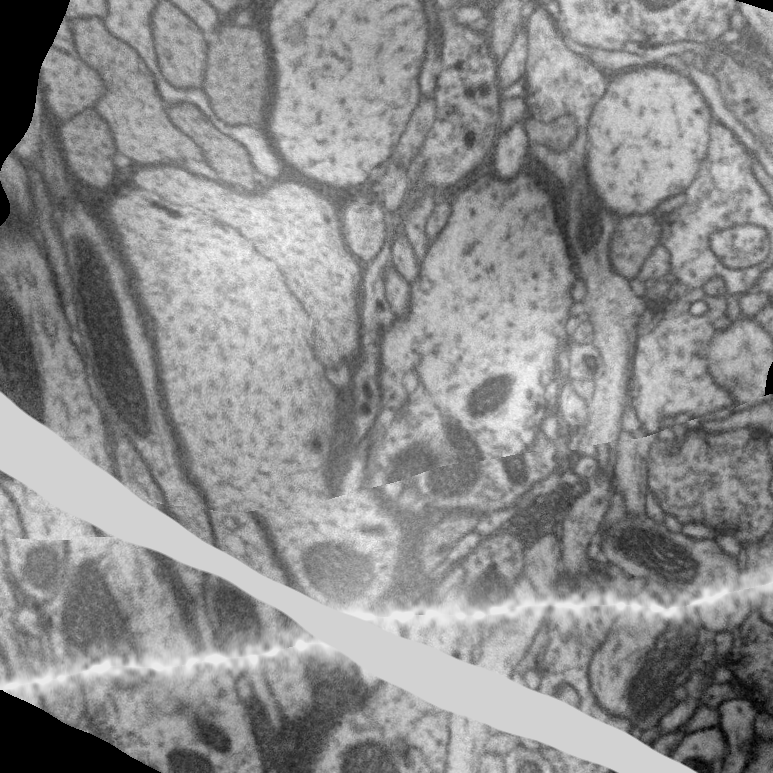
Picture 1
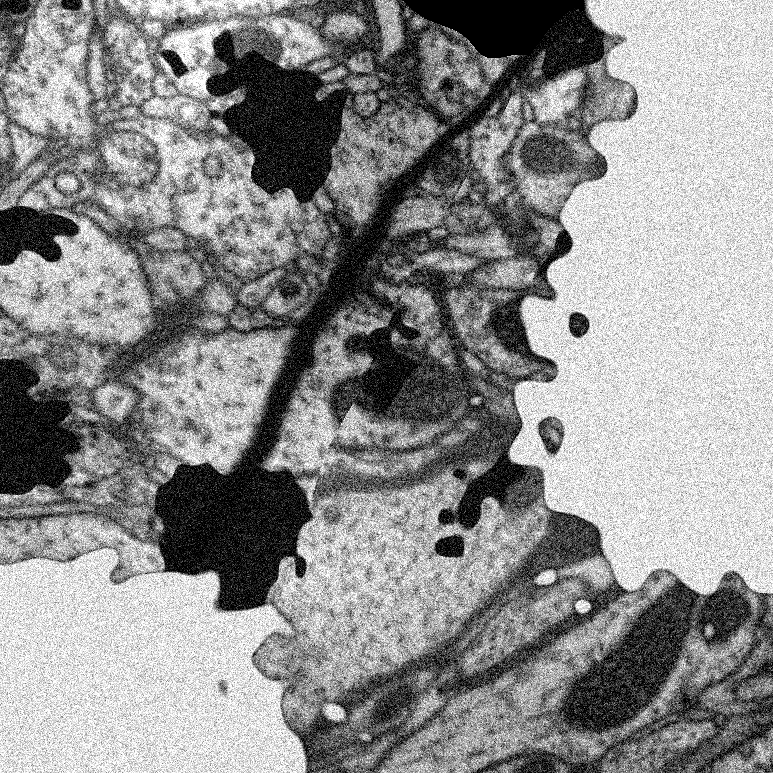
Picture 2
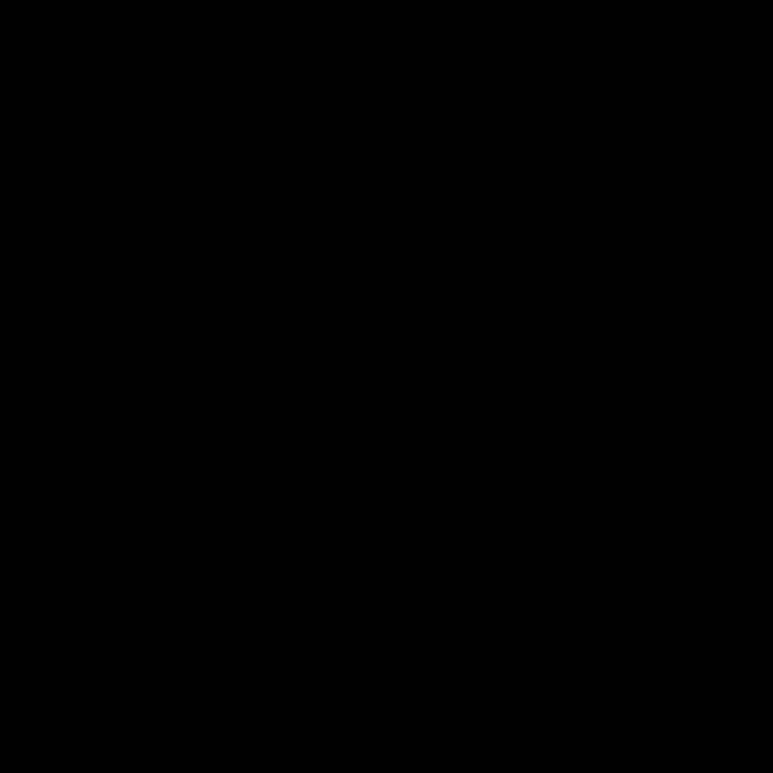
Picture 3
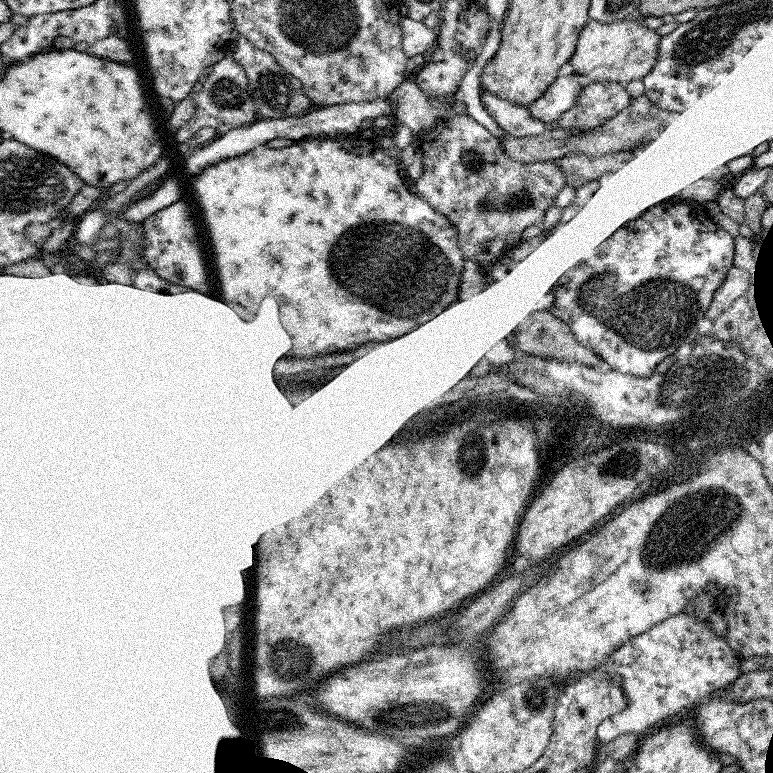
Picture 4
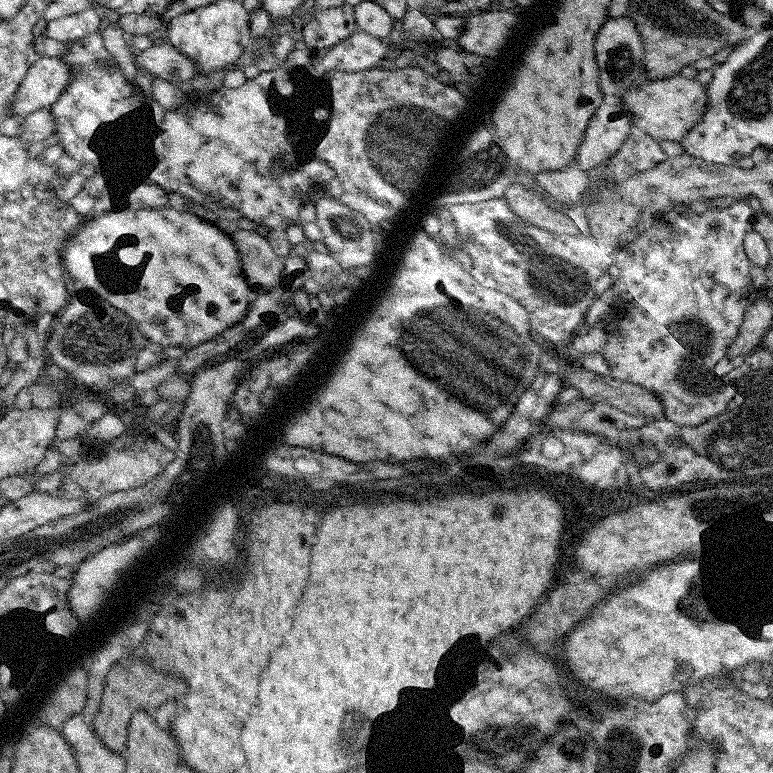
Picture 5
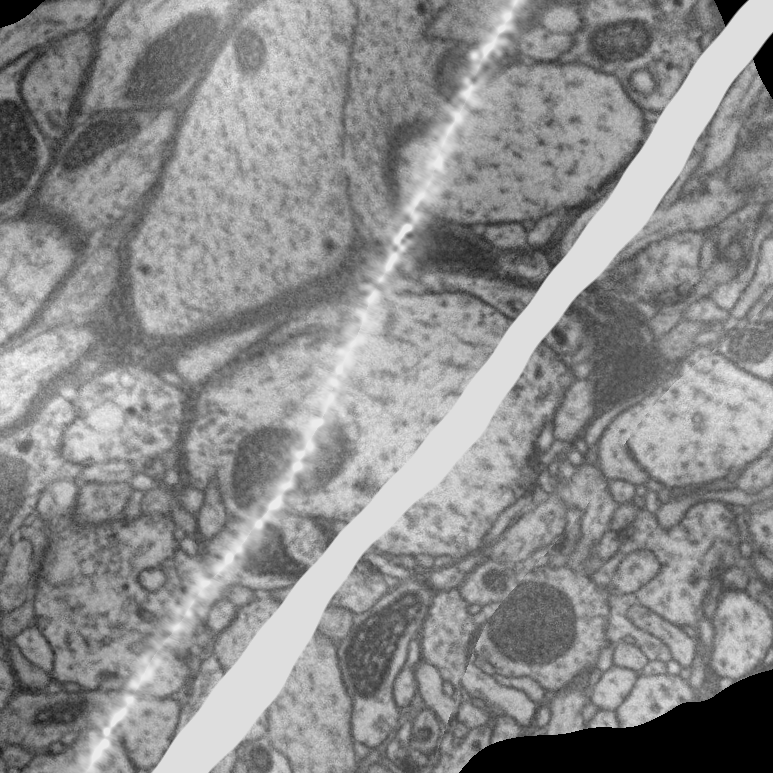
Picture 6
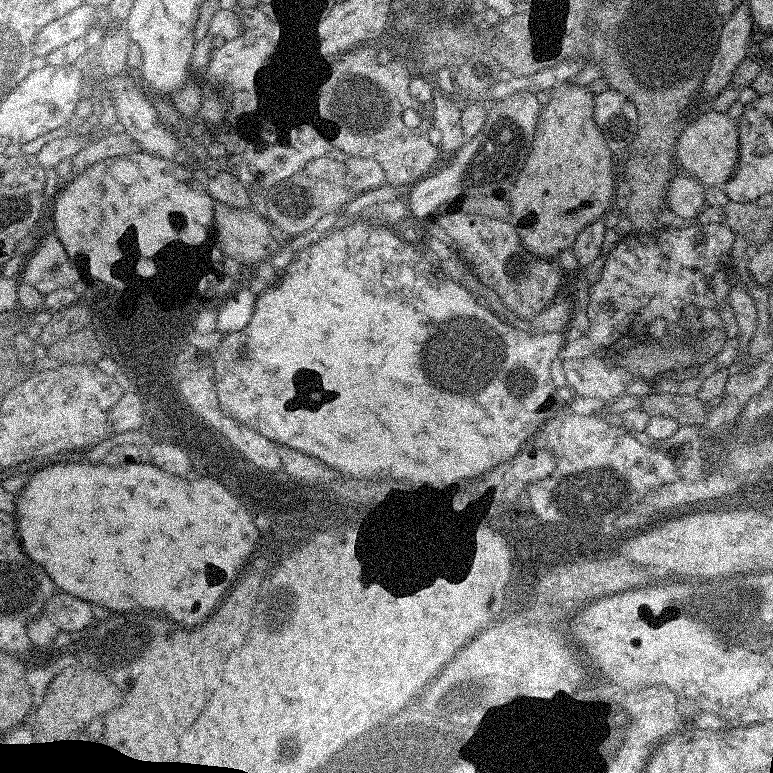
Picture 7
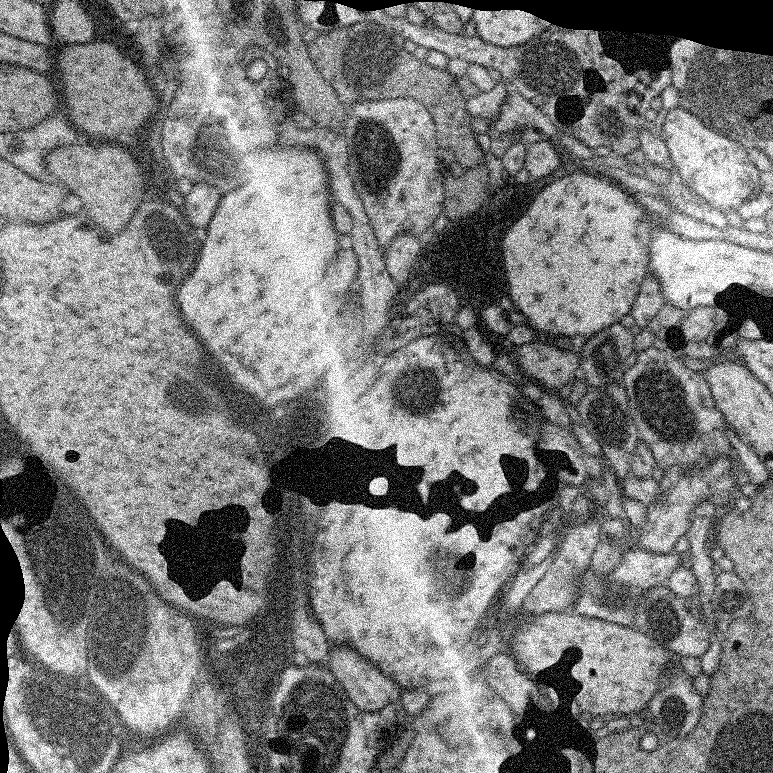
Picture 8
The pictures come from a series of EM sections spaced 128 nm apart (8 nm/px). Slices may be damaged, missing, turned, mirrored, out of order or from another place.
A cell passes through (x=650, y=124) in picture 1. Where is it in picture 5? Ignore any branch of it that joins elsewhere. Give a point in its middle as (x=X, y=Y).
(x=174, y=276)

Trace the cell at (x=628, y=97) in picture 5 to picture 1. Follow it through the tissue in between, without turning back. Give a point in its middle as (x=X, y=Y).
(x=655, y=641)

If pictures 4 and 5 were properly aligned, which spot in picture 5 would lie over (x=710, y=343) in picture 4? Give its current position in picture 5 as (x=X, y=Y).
(x=737, y=371)

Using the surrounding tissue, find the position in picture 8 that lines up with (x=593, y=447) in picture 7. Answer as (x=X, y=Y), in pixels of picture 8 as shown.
(x=363, y=719)

